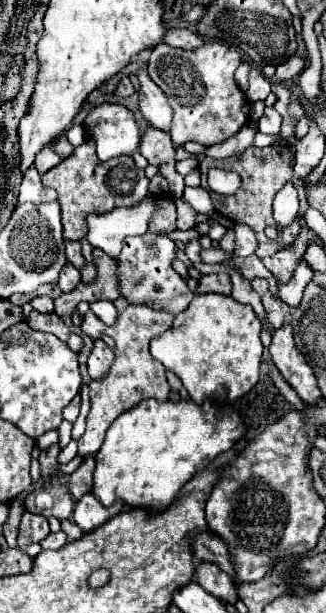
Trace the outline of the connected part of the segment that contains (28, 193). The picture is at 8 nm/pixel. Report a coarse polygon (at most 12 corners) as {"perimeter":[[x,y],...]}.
{"perimeter":[[34,164],[20,184],[20,202],[56,200],[56,190],[40,182]]}

